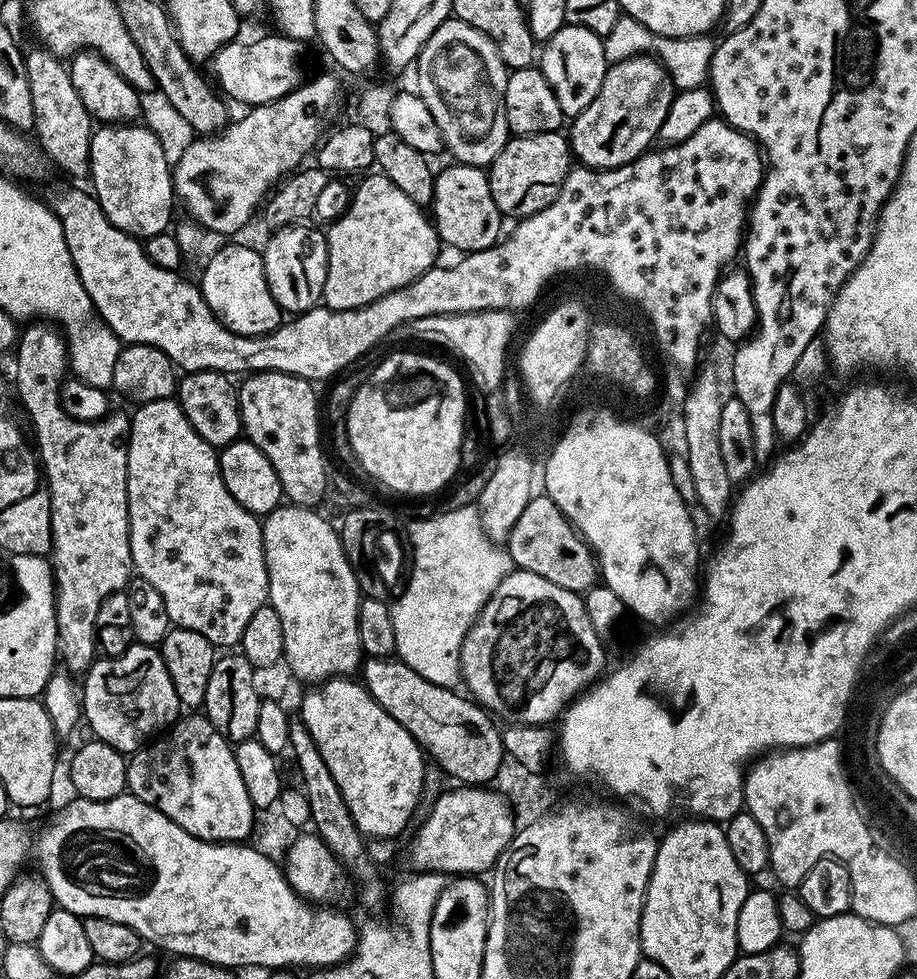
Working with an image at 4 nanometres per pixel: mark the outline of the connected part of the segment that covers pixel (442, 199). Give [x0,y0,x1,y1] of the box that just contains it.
[430,162,502,254]

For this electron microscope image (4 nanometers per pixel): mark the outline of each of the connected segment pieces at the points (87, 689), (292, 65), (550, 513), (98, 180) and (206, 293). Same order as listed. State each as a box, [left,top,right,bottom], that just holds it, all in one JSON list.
[[81,642,182,752],[210,34,308,106],[506,494,598,594],[88,122,174,238],[198,242,282,336]]

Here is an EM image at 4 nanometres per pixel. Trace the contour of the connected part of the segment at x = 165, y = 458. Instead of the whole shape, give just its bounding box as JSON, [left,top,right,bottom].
[128,399,268,650]

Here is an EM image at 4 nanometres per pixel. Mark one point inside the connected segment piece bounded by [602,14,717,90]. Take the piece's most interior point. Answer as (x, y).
(686, 58)

